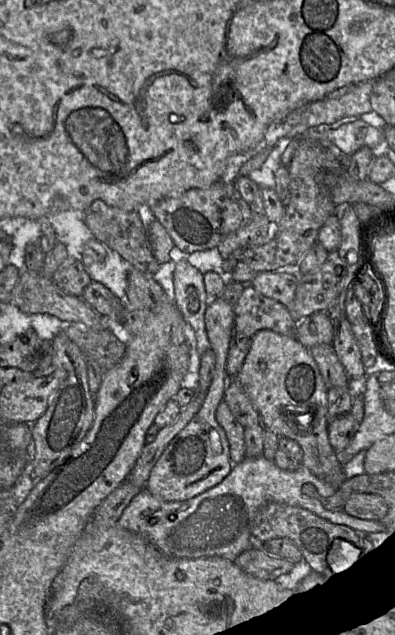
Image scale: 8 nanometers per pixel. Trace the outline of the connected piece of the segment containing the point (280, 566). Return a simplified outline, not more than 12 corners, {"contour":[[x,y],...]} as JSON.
{"contour":[[261,546],[243,551],[234,563],[261,580],[275,580],[294,567]]}

